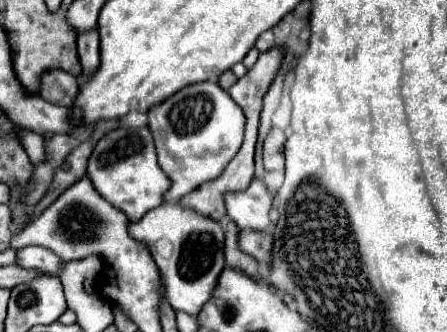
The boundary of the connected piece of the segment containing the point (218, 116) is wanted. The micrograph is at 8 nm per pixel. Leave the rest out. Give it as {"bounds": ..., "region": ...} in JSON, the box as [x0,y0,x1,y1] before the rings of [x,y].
{"bounds":[149,82,245,202],"region":[[[197,82],[149,110],[149,130],[155,138],[159,166],[171,180],[165,202],[177,202],[197,186],[213,180],[237,154],[243,142],[245,116],[217,82]]]}

